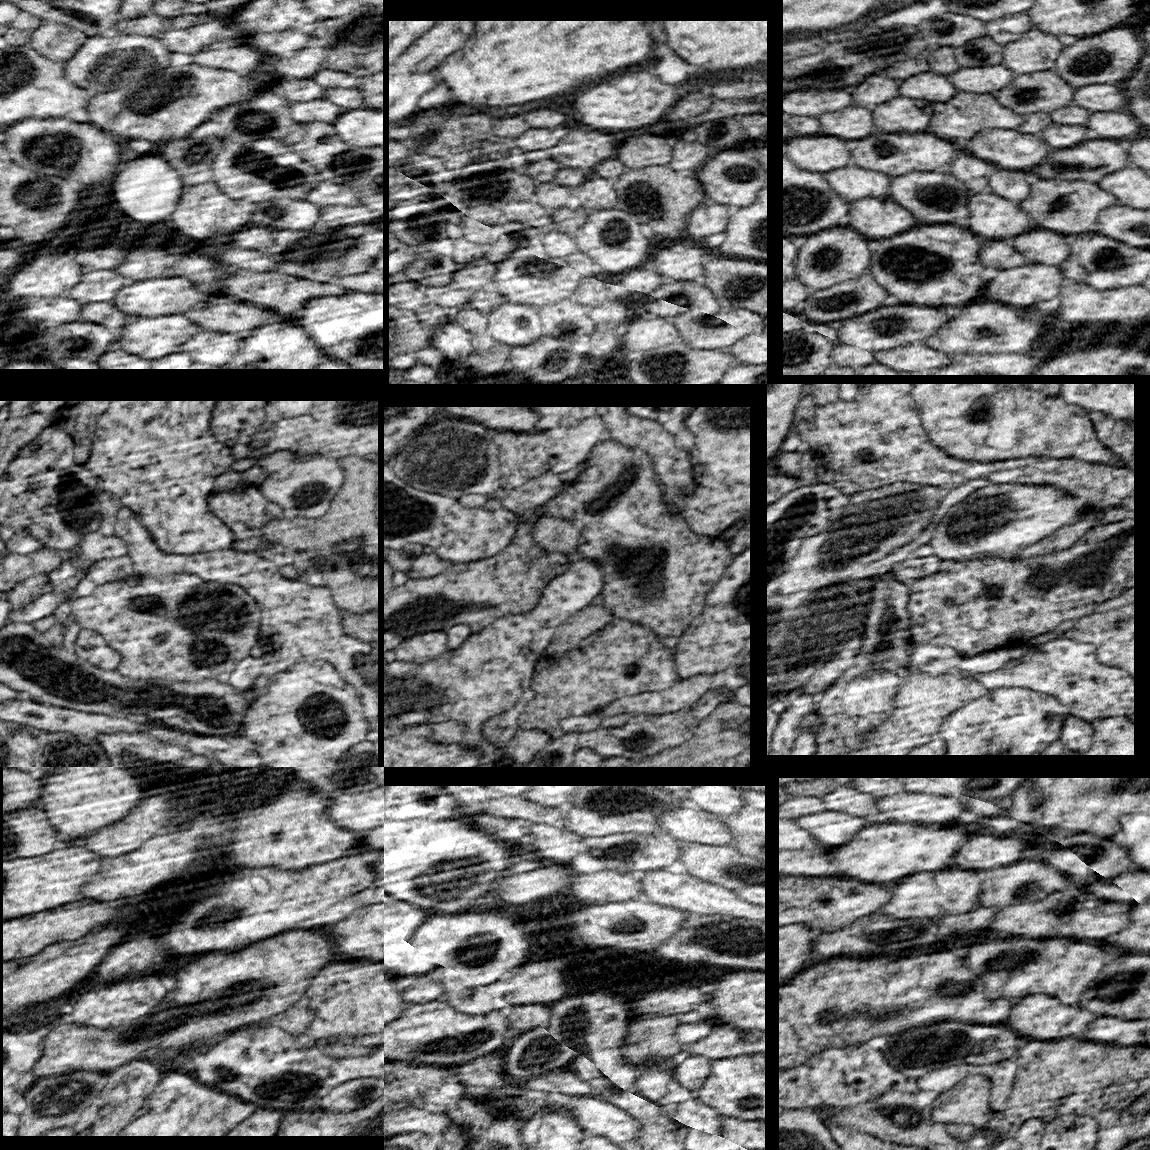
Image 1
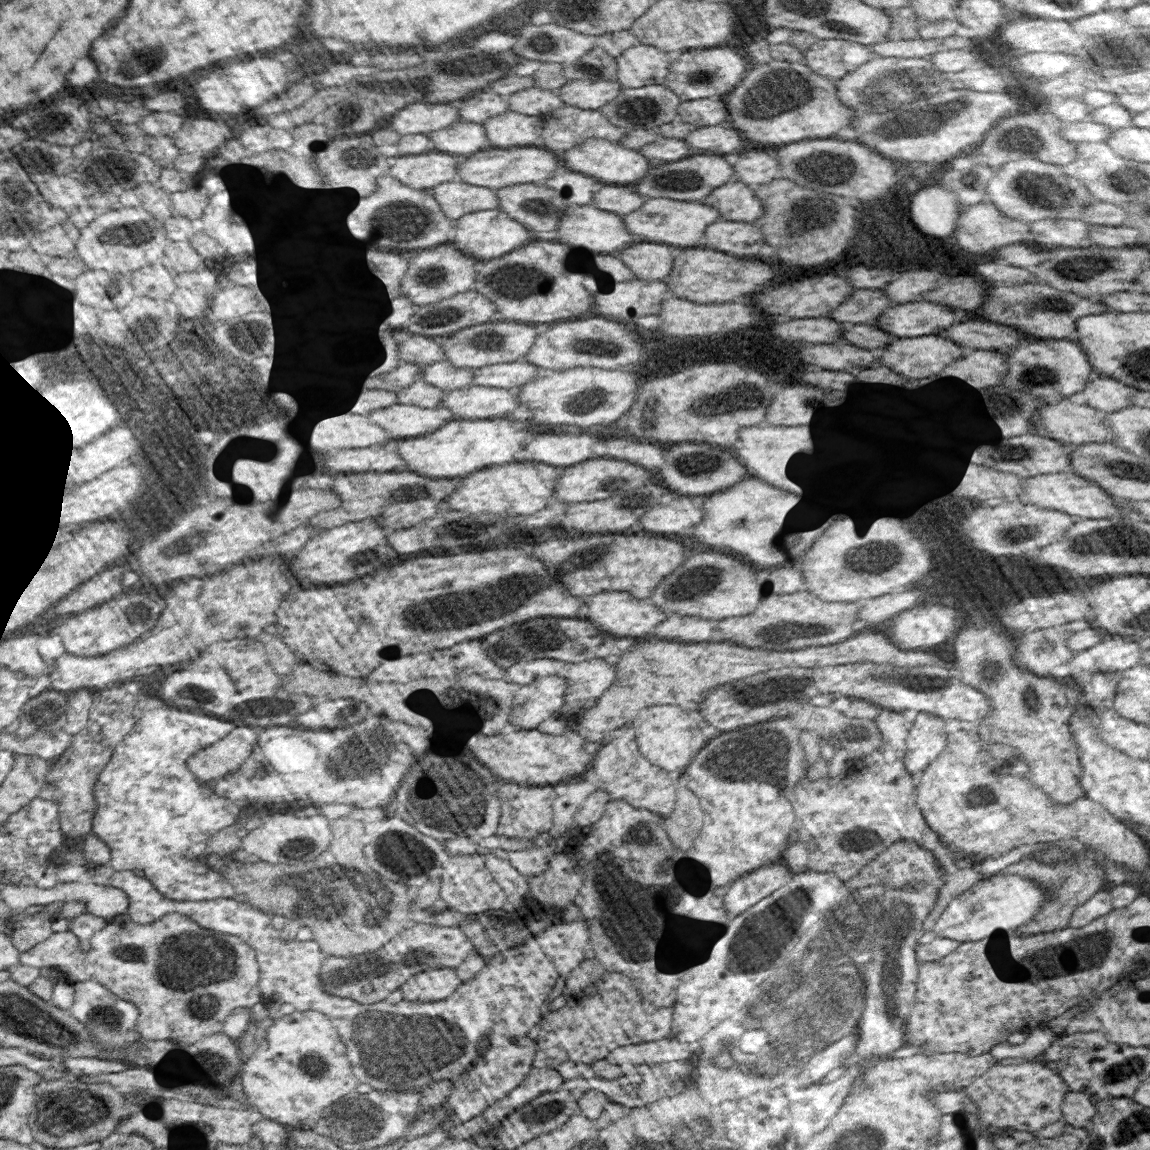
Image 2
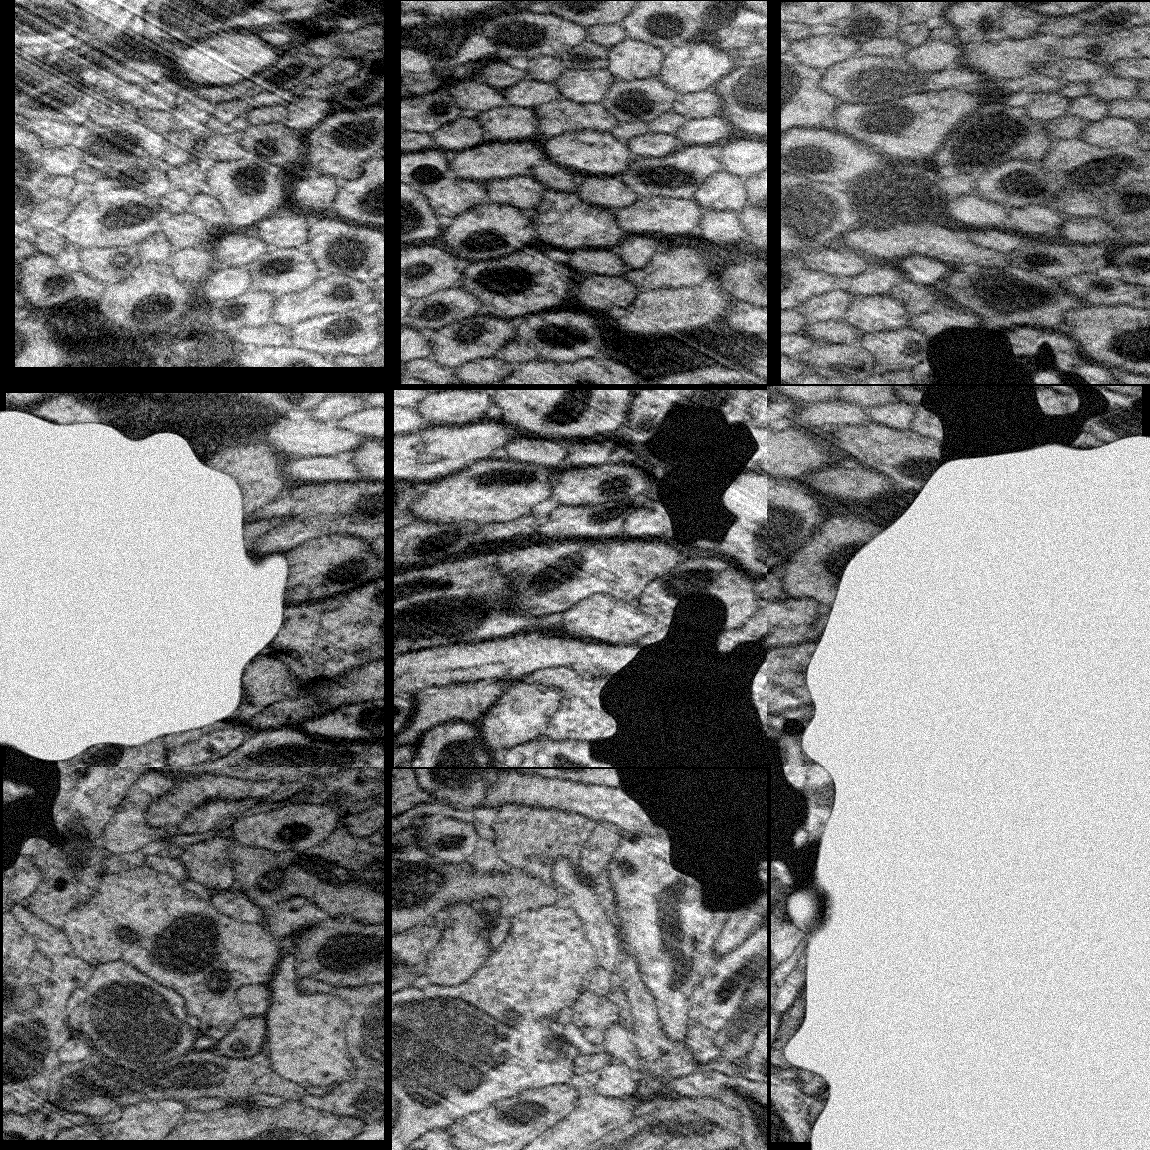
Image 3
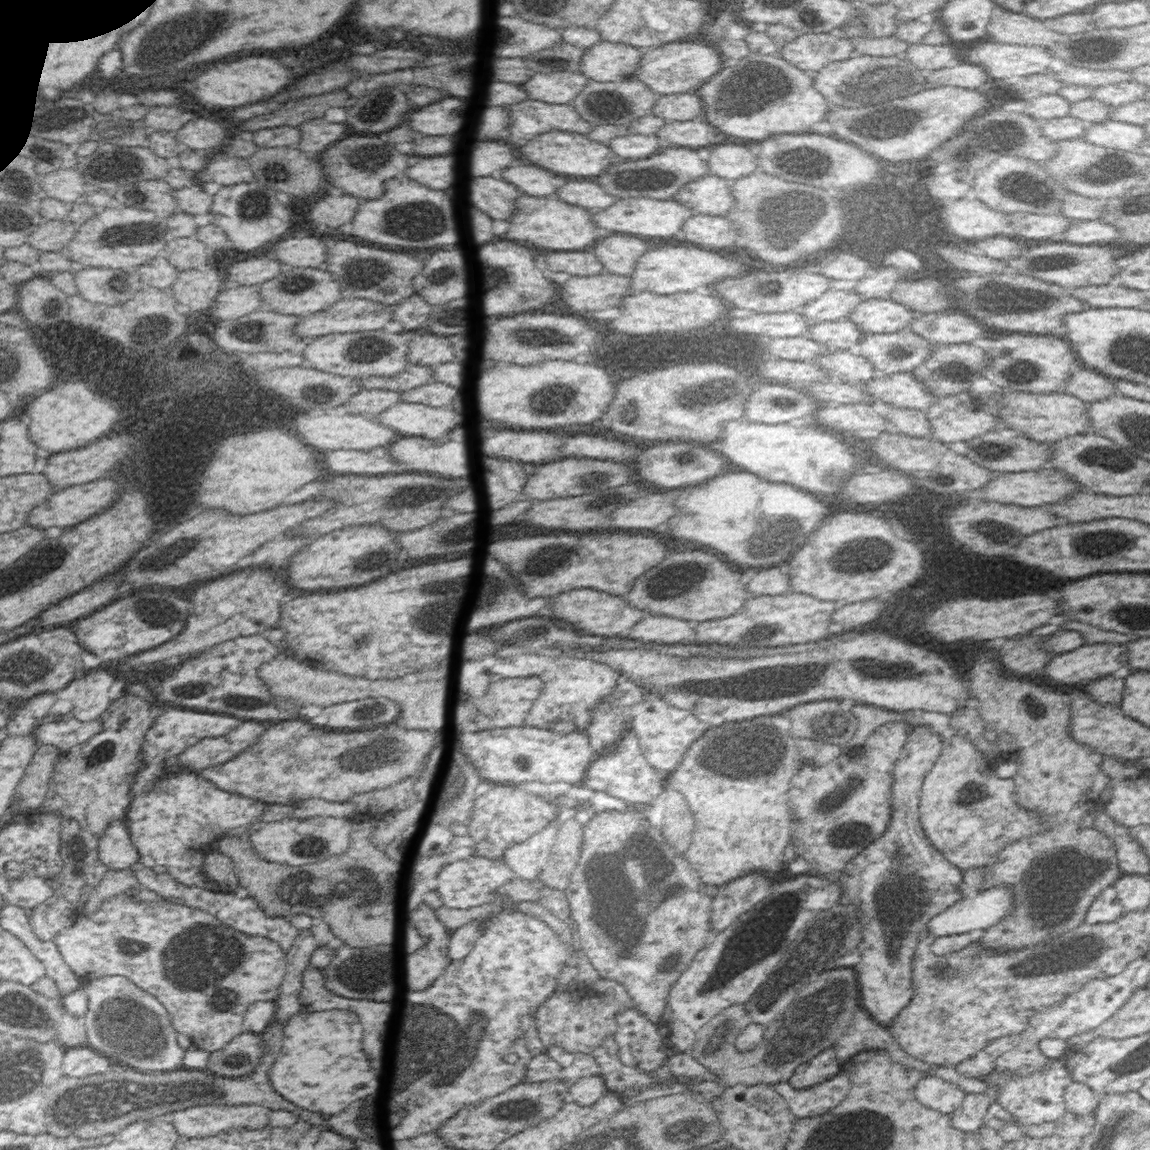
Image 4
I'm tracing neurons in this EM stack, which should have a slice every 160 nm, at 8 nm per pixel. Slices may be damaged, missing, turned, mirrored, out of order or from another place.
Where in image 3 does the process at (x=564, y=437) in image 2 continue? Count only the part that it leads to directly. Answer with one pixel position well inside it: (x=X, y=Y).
(x=554, y=453)

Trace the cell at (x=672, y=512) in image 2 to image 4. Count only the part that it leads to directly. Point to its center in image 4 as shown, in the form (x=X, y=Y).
(x=648, y=513)

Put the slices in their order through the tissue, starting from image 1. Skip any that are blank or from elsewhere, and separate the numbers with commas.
1, 2, 4, 3

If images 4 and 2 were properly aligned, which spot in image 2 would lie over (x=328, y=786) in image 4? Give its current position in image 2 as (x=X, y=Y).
(x=313, y=785)

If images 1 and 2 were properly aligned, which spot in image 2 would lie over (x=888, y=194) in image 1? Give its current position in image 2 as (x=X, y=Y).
(x=507, y=213)

